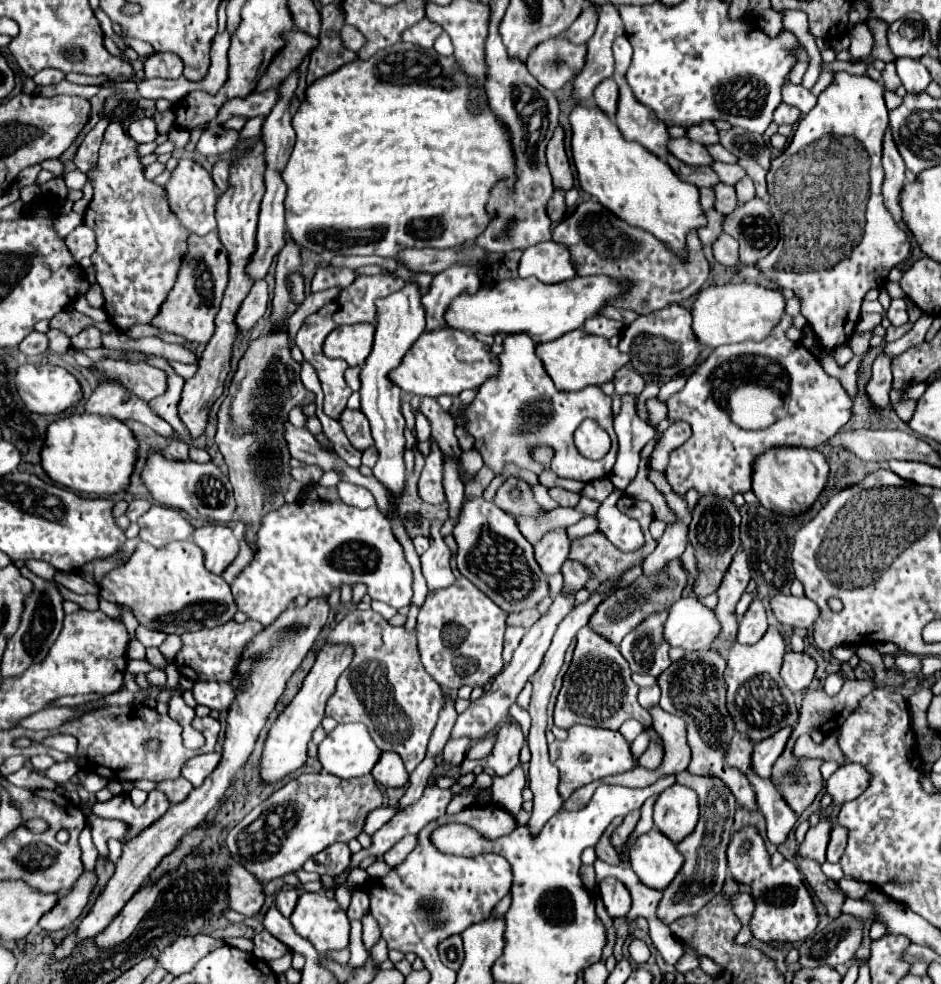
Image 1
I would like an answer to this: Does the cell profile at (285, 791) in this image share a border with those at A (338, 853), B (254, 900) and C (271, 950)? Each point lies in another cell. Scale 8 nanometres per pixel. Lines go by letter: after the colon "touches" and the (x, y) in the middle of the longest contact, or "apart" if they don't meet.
A: touches (323, 850)
B: touches (250, 872)
C: apart

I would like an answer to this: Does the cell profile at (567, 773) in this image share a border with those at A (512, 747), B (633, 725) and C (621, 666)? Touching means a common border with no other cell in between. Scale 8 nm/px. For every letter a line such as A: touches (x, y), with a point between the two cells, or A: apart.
A: apart
B: touches (623, 736)
C: touches (592, 726)

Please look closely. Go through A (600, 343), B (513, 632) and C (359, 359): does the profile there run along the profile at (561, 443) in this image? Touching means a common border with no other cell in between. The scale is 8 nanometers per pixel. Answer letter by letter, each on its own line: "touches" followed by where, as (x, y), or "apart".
A: touches (552, 379)
B: apart
C: apart

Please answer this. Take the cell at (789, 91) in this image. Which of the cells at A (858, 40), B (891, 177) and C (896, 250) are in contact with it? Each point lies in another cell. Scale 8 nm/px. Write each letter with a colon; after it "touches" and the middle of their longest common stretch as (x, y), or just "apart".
A: apart
B: apart
C: touches (813, 107)

